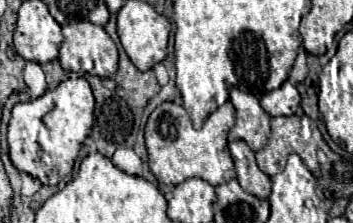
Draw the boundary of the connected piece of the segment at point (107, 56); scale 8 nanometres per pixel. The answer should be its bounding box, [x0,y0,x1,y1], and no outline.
[59,20,117,78]

